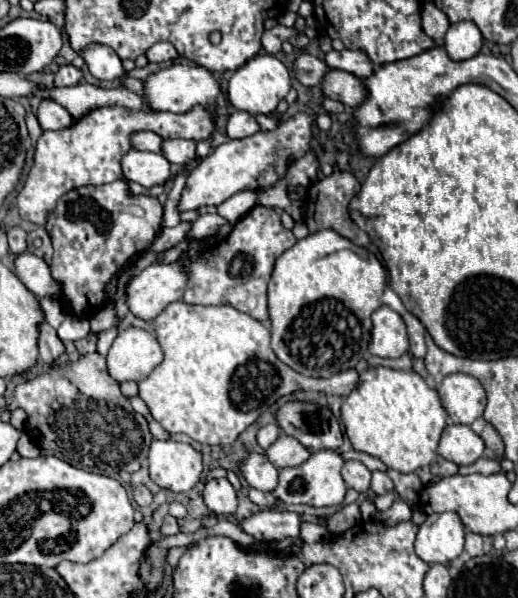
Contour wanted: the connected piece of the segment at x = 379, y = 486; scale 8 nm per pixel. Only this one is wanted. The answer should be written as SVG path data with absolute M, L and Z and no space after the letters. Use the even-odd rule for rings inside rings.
M372 472L372 482L370 482L370 488L376 492L376 494L384 494L384 492L388 492L388 490L392 490L394 488L394 484L392 484L392 480L388 478L388 474L386 472Z

